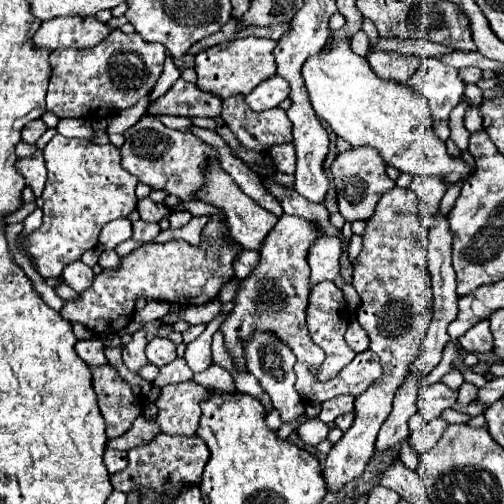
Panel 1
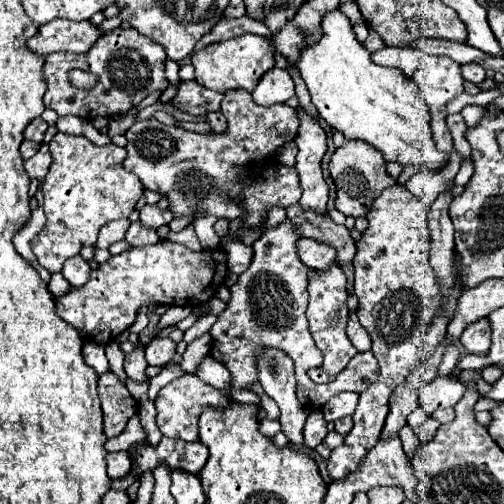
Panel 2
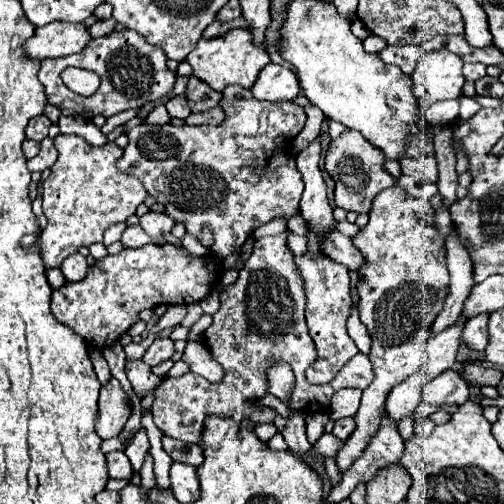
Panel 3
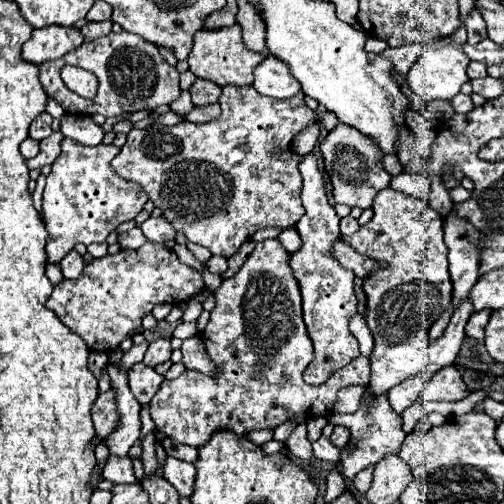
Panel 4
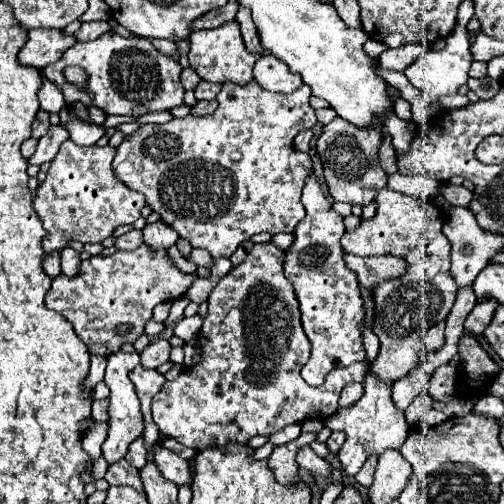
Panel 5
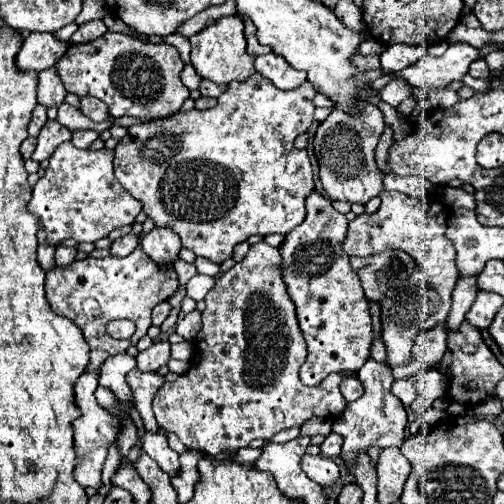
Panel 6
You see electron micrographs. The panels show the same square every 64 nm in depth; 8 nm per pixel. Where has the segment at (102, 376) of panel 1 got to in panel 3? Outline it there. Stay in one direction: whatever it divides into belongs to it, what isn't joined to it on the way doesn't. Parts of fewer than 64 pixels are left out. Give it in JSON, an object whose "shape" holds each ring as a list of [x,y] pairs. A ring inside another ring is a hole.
{"shape":[[[112,378],[108,386],[100,388],[96,416],[96,432],[100,438],[114,438],[124,430],[128,420],[128,408],[124,408],[124,400],[128,398],[116,378]]]}

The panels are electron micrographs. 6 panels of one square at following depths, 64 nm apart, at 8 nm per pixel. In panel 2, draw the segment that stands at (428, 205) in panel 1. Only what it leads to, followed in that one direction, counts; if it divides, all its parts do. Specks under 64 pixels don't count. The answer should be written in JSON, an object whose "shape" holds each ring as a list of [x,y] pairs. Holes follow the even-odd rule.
{"shape":[[[452,154],[452,162],[444,170],[440,170],[436,174],[426,174],[426,172],[414,174],[408,178],[408,182],[404,186],[430,208],[434,204],[436,196],[446,190],[446,182],[454,180],[456,172],[460,170],[460,164],[462,164],[462,158],[458,154]]]}

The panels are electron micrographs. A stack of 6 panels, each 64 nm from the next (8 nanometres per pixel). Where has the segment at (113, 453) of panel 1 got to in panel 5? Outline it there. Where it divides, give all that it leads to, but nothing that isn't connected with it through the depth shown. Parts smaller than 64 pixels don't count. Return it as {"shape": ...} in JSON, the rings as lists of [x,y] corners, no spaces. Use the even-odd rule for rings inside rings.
{"shape":[[[120,460],[120,462],[112,464],[112,468],[108,468],[104,478],[110,486],[132,486],[134,490],[144,494],[144,486],[142,486],[138,470],[134,466],[130,466],[126,460]]]}

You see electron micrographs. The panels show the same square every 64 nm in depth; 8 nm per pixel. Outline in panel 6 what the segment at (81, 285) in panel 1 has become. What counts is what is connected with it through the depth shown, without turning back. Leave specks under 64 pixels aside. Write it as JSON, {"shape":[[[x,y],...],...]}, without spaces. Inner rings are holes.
{"shape":[[[56,246],[56,264],[58,266],[68,266],[76,260],[76,248],[68,248],[68,246]]]}

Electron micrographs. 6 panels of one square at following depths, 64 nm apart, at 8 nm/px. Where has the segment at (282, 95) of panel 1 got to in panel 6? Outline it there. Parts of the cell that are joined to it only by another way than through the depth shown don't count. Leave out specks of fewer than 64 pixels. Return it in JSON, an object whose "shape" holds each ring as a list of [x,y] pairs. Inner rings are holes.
{"shape":[[[270,52],[264,56],[256,56],[256,72],[262,72],[272,84],[282,90],[294,90],[302,82],[306,82],[306,72],[294,70],[284,58]]]}

